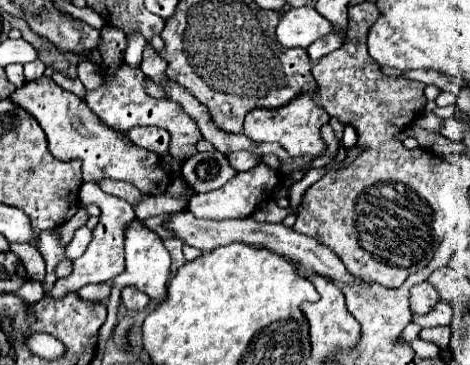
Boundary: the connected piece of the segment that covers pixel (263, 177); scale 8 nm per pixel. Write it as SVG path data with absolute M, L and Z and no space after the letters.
M256 166L252 170L236 174L232 180L229 180L222 188L206 192L206 194L194 194L188 202L188 210L196 216L196 218L204 218L204 220L228 220L228 218L248 218L256 206L264 200L272 198L272 190L278 184L280 176L276 170L268 168L268 166Z

